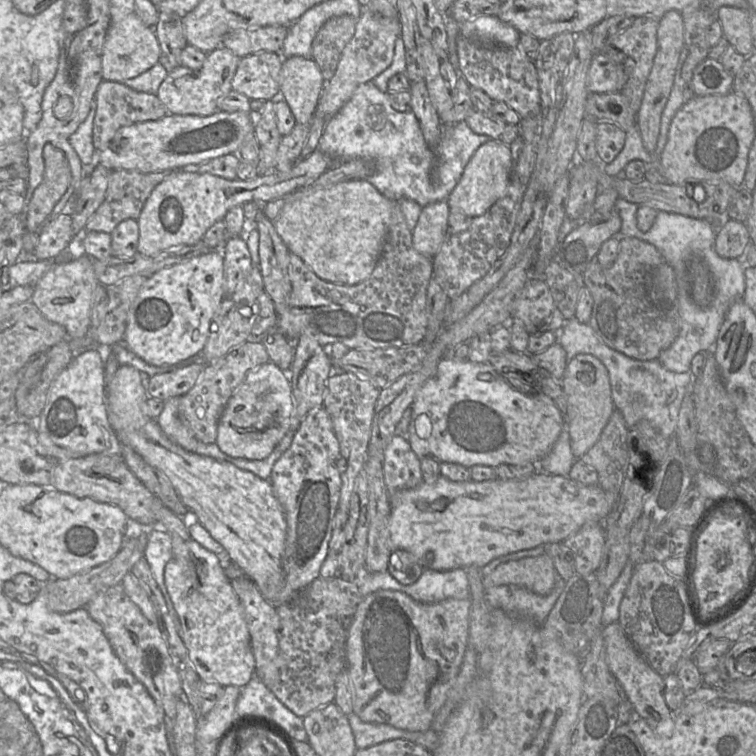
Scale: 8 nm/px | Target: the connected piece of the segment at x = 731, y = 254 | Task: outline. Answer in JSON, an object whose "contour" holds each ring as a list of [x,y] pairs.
{"contour":[[[728,220],[722,227],[716,229],[715,250],[722,258],[742,261],[745,249],[750,243],[745,222]]]}

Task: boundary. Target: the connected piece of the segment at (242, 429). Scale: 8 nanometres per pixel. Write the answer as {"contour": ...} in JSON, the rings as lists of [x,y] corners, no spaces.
{"contour":[[[268,362],[250,371],[234,391],[219,419],[216,444],[233,458],[267,458],[291,429],[294,401],[289,375]]]}

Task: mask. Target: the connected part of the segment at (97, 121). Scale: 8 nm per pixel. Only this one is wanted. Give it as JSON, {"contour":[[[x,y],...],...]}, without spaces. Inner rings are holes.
{"contour":[[[104,79],[97,89],[95,101],[97,106],[93,122],[93,145],[97,152],[106,148],[120,128],[134,123],[156,121],[168,113],[156,95],[137,92],[121,82]]]}

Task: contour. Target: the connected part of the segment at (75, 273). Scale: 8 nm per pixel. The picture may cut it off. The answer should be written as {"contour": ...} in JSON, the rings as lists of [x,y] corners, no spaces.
{"contour":[[[83,253],[76,259],[52,267],[37,283],[31,301],[46,319],[63,326],[70,340],[81,340],[91,326],[93,295],[99,283],[93,259]]]}

